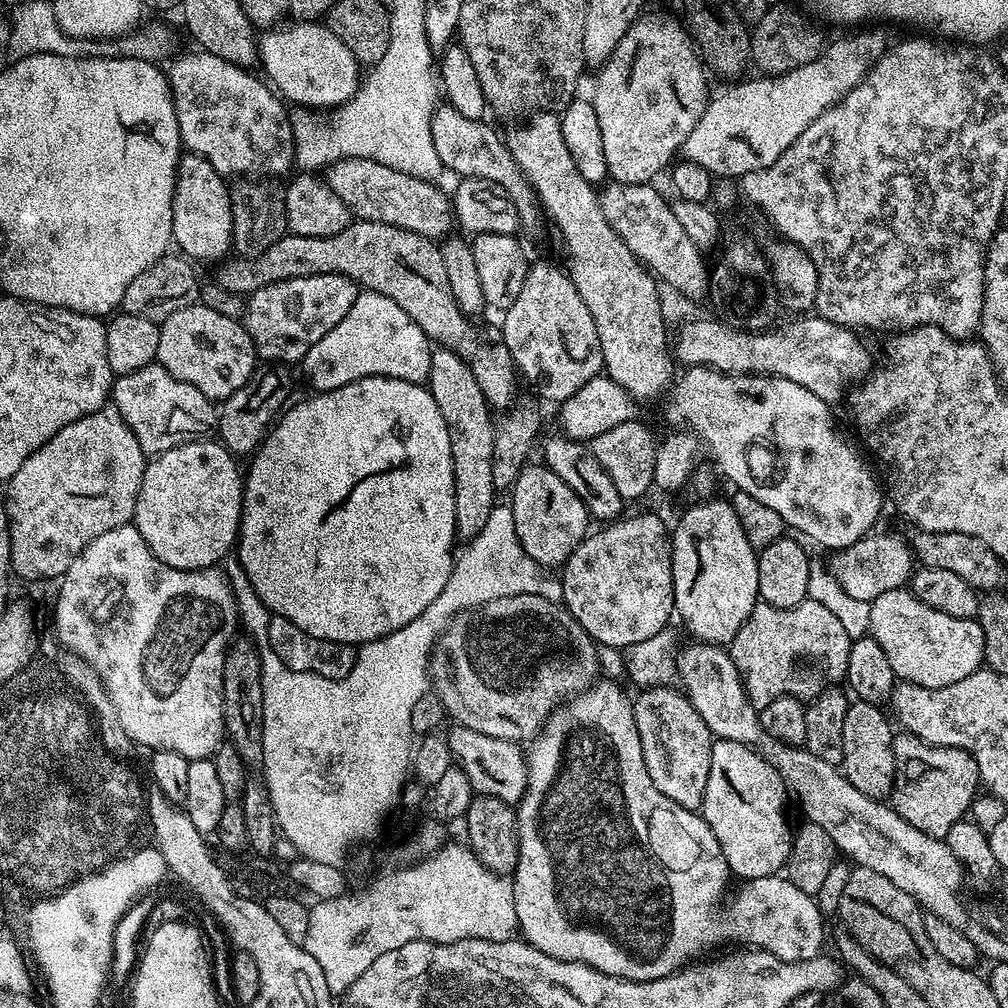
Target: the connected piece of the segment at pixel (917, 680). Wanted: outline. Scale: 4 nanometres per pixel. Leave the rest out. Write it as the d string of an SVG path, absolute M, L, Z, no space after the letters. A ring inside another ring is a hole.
M892 588L871 602L868 631L886 654L894 674L905 684L941 688L962 682L984 664L979 619L963 620L926 606L904 588Z

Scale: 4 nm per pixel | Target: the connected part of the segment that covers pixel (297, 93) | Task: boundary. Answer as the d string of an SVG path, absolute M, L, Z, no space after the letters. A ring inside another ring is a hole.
M296 22L291 26L293 28L288 28L285 32L269 31L267 34L261 35L258 40L262 68L268 71L267 79L274 85L275 91L285 101L293 100L296 103L294 105L303 106L308 110L315 110L314 108L332 110L347 103L362 84L362 72L360 74L362 68L356 55L323 23Z

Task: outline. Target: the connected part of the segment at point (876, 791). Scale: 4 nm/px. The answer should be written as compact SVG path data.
M865 700L849 703L842 726L842 775L862 794L883 801L891 797L896 783L896 759L892 749L894 728L888 725L881 709Z

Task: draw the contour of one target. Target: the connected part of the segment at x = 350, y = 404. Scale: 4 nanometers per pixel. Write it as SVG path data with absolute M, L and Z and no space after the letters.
M363 376L361 380L355 380L346 386L338 386L329 392L309 395L300 405L285 411L275 421L274 427L269 431L264 443L260 445L251 460L252 469L249 472L247 469L244 486L244 510L240 514L240 534L238 537L238 552L240 548L240 555L238 555L238 561L249 576L249 581L253 583L254 590L257 592L257 601L260 604L264 603L269 608L267 610L269 613L286 617L316 640L337 640L343 644L363 646L369 640L377 640L383 636L389 636L391 632L402 630L402 626L414 622L414 618L418 618L418 614L422 614L422 610L426 610L430 606L430 602L434 602L434 598L438 598L438 594L442 594L442 590L452 573L454 563L452 543L457 543L458 540L456 515L454 514L454 470L452 469L452 455L450 454L450 434L444 421L444 415L438 410L432 393L428 391L424 384L411 384L405 380L395 380L389 376Z

